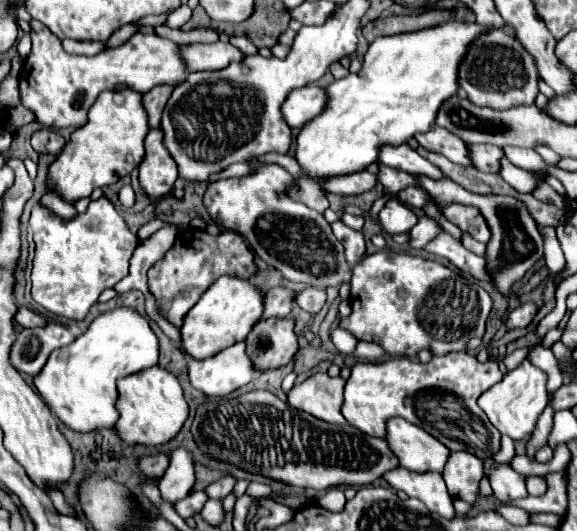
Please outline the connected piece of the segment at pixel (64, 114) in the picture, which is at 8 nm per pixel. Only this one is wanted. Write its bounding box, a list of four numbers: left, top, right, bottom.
[20,21,186,127]

